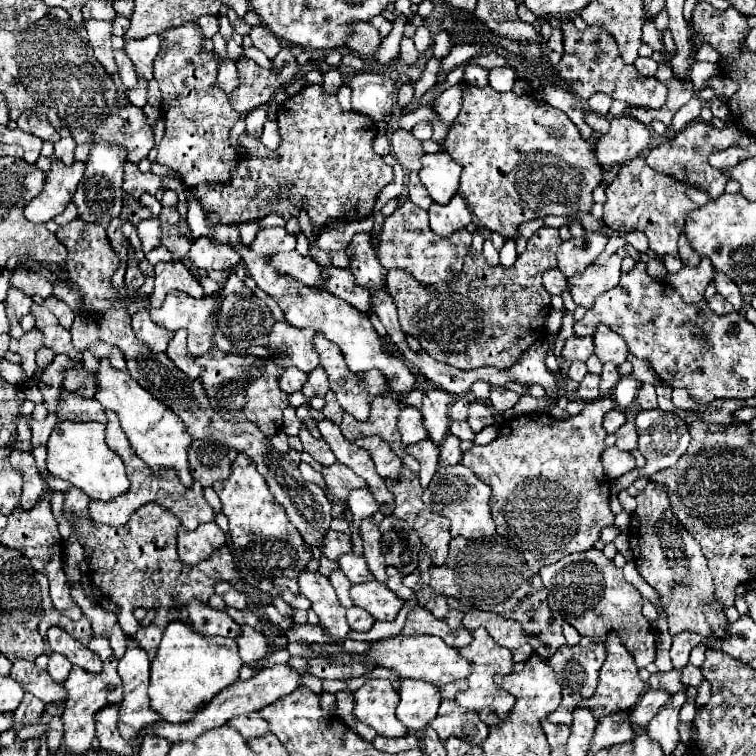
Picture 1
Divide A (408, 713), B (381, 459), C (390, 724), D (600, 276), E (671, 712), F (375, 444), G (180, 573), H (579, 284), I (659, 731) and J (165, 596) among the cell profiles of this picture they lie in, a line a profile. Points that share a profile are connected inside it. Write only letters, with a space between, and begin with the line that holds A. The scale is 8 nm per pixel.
A
B F
C
D H
E I
G J

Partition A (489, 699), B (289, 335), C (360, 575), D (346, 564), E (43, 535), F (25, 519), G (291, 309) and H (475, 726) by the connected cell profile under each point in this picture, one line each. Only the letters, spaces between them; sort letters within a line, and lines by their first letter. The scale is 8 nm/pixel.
A
B
C D
E F
G
H

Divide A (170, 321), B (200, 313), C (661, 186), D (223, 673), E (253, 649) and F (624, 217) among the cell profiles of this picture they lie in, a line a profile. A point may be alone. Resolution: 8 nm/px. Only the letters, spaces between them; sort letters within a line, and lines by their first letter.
A B
C F
D
E

